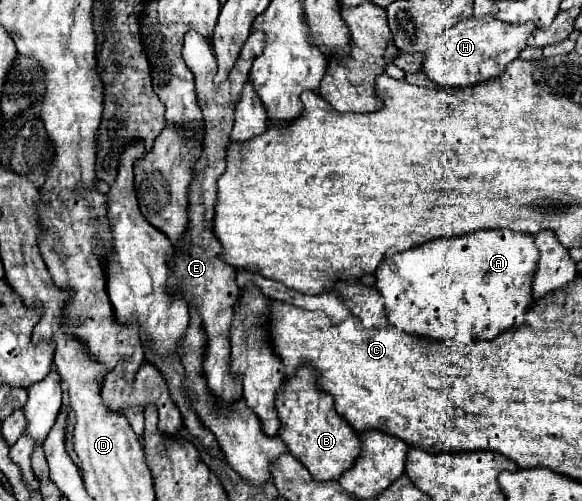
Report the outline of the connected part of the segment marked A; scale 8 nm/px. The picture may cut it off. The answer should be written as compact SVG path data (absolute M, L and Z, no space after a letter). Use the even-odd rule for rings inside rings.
M483 229L459 237L439 237L423 245L401 251L385 259L377 271L377 283L389 323L407 333L417 333L437 339L453 339L455 335L471 335L473 339L493 339L513 327L515 317L533 307L533 279L539 263L539 251L533 235L523 235L507 229Z

